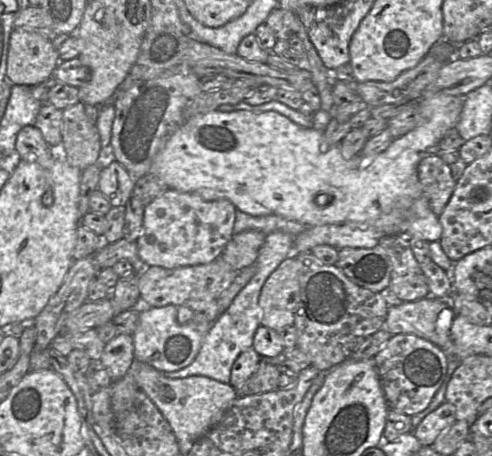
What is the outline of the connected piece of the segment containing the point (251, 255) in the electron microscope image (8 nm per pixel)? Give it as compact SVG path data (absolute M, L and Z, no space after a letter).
M248 230L232 236L221 258L236 271L255 263L266 235L259 230Z

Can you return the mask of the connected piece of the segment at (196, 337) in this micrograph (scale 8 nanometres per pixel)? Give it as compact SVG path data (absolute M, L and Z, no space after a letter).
M167 305L139 311L138 326L132 334L134 361L146 363L160 372L172 372L188 366L194 360L214 322L181 324L177 320L177 307Z

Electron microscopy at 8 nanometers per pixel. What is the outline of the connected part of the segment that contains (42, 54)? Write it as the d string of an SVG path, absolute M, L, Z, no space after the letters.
M14 28L9 40L7 81L12 85L27 86L49 82L59 60L58 49L47 37Z

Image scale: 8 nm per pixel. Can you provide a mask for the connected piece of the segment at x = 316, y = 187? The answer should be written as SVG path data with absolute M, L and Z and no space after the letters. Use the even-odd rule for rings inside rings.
M446 94L425 95L417 104L420 112L420 123L413 130L397 139L394 139L389 147L384 152L378 154L369 164L368 161L364 161L359 154L356 154L351 159L344 159L341 155L340 146L329 146L324 139L322 131L299 126L286 116L275 111L253 113L244 110L234 112L221 112L216 110L196 116L178 128L169 138L164 148L154 158L148 174L152 174L162 180L169 189L174 189L183 193L197 193L206 201L229 200L236 209L252 216L277 215L287 220L299 222L307 227L325 224L342 224L345 222L360 222L367 223L375 228L375 230L385 233L384 236L405 235L414 236L428 242L439 241L443 231L442 225L439 222L439 216L433 213L429 206L429 201L424 195L423 187L418 177L417 168L419 162L427 156L427 149L437 145L449 131L456 129L456 124L458 123L463 109L463 97ZM325 193L328 196L326 202L327 206L318 206L315 203L315 198L317 195ZM400 198L413 199L413 203L409 209L405 210L398 208L398 200Z

